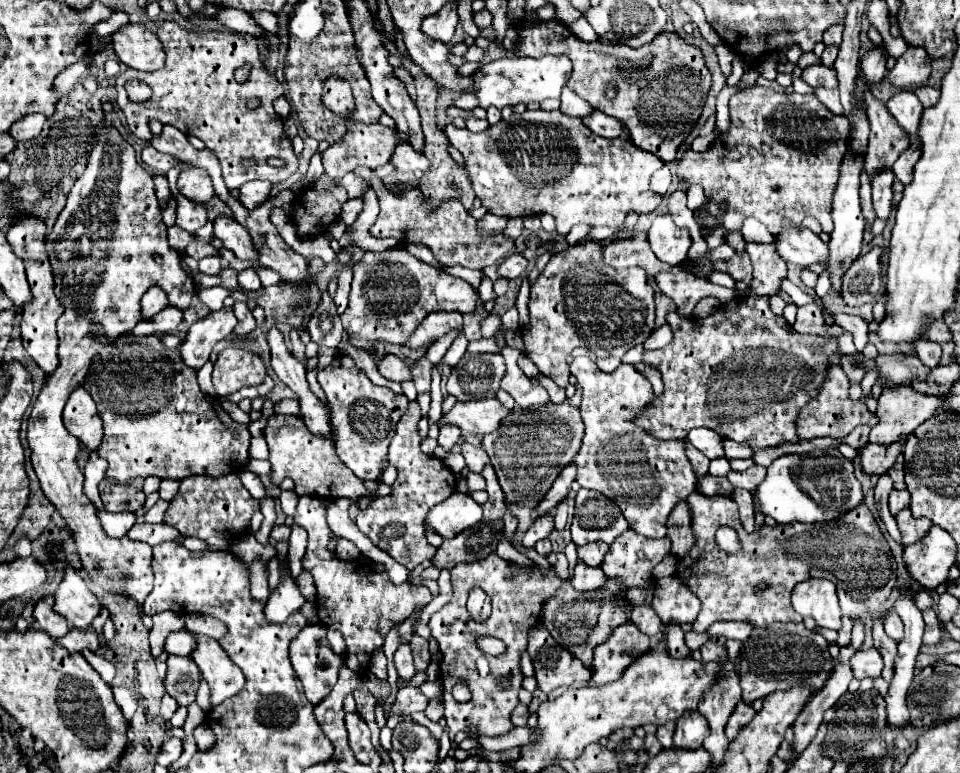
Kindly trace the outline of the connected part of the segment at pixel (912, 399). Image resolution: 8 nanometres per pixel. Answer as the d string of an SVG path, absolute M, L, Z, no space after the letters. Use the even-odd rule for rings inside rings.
M897 386L897 388L883 390L881 396L877 398L877 402L879 402L879 406L877 406L879 424L875 428L871 428L869 442L881 444L881 446L891 446L895 442L903 442L905 436L911 430L915 430L919 424L929 420L931 414L935 414L935 410L941 408L943 396L925 396L925 394L917 392L917 390L913 390L911 386Z

